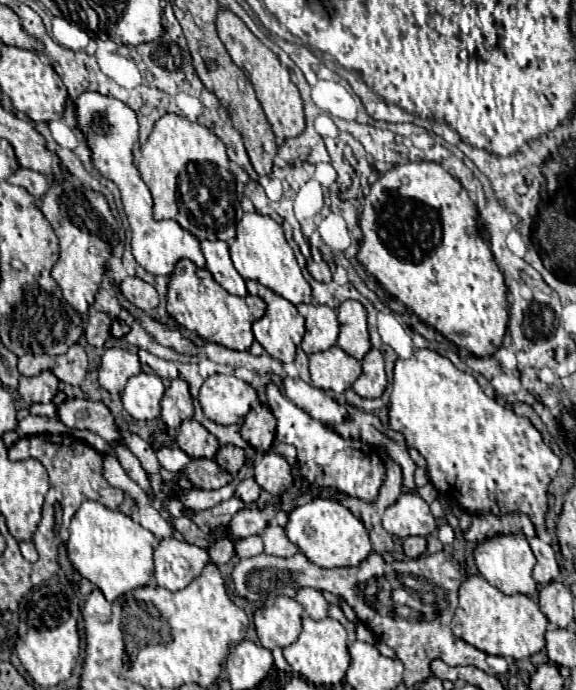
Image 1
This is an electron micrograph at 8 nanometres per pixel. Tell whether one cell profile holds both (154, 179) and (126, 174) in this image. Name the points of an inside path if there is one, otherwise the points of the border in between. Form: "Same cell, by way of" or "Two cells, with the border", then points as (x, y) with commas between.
Two cells, with the border (136, 151), (136, 168), (153, 196), (153, 219), (155, 221), (176, 221), (185, 231), (188, 231), (200, 242)

